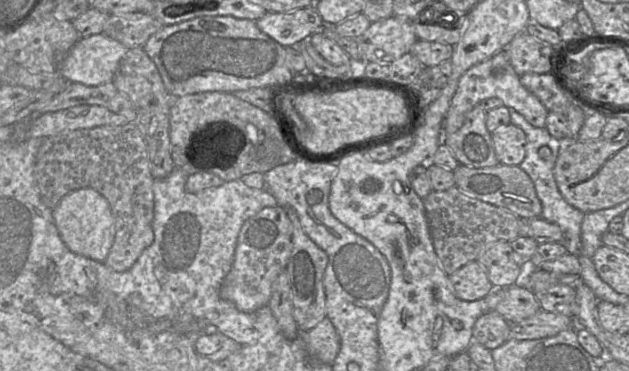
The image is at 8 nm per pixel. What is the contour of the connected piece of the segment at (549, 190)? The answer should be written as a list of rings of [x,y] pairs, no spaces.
[[[510,110],[511,123],[520,127],[526,135],[526,156],[519,167],[525,171],[533,181],[537,197],[542,204],[540,218],[558,225],[563,233],[562,244],[567,253],[579,256],[581,254],[581,224],[585,213],[571,206],[561,195],[554,177],[554,166],[562,148],[562,142],[545,129],[533,126],[521,114]]]

